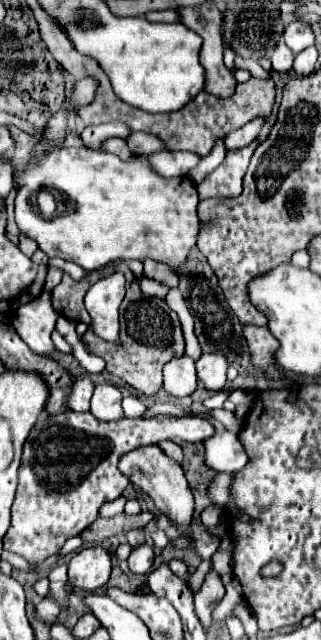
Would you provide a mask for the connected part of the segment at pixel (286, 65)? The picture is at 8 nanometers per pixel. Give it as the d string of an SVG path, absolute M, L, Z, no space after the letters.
M280 40L272 52L272 68L278 72L288 72L292 70L292 62L294 62L294 52Z

